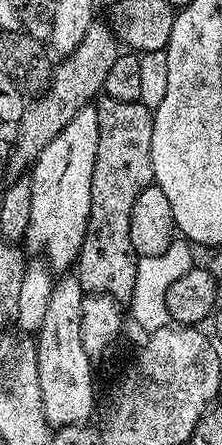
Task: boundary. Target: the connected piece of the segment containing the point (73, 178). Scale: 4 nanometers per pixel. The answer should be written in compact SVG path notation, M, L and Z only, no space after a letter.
M88 106L77 110L73 122L41 150L29 172L32 186L29 224L26 243L40 248L42 259L56 273L63 274L79 259L81 242L85 238L91 187L93 186L93 162L97 154L97 110Z

